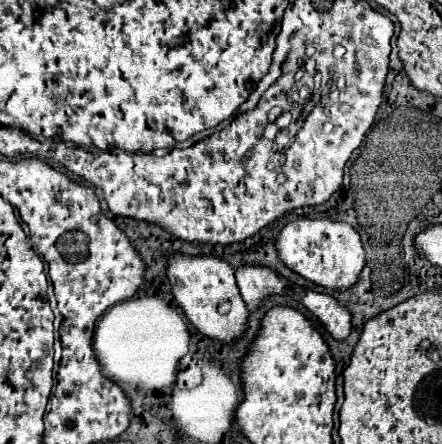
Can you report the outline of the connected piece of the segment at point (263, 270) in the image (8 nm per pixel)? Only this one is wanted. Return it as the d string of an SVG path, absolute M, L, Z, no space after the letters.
M241 265L235 271L235 279L249 311L255 311L263 297L281 291L281 279L271 267L265 265Z

